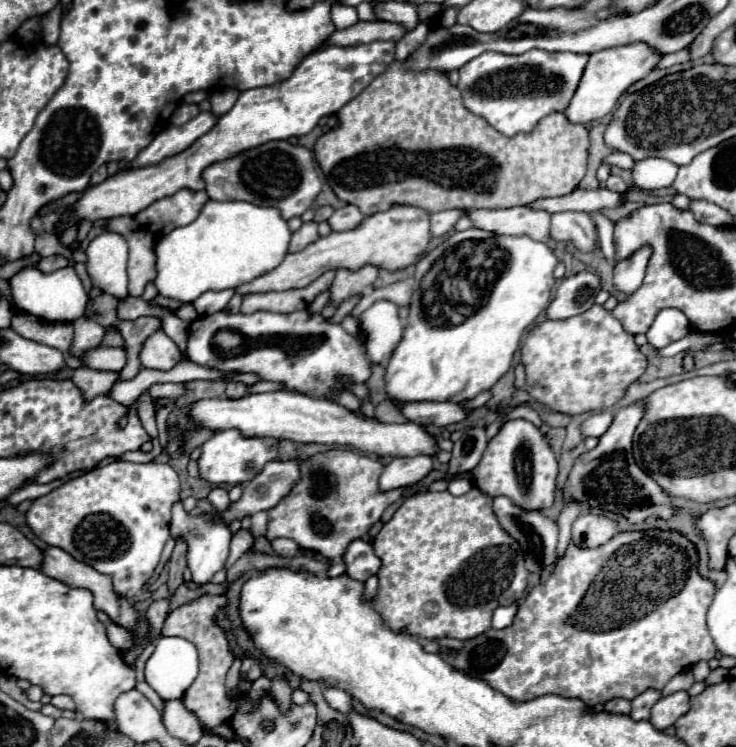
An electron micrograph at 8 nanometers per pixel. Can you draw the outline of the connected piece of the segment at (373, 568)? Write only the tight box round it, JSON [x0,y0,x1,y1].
[342,539,382,581]

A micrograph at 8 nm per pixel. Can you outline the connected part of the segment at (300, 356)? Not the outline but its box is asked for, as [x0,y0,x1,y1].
[186,311,372,397]

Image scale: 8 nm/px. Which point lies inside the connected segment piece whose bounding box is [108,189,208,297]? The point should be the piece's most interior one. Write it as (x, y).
(182, 208)

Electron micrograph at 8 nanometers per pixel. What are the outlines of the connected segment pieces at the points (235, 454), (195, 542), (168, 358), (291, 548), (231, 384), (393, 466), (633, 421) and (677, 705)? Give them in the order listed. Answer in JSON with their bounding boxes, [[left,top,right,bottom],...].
[[198,429,278,485],[172,503,230,583],[140,331,182,371],[270,539,298,557],[226,381,246,399],[380,455,432,491],[562,403,680,523],[650,691,690,731]]

